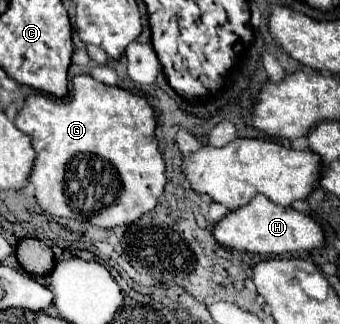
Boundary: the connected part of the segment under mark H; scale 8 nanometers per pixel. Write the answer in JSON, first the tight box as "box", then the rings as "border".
{"box":[214,194,324,254],"border":[[[262,194],[252,198],[250,204],[226,214],[226,218],[214,226],[214,236],[226,248],[256,254],[288,254],[296,250],[316,250],[324,246],[324,230],[318,222],[290,206],[278,206],[270,202]]]}

